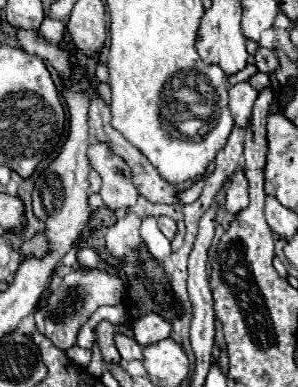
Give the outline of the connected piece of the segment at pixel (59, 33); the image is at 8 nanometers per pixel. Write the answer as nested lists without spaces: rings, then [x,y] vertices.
[[[46,17],[39,27],[39,33],[43,33],[47,39],[51,39],[53,44],[59,44],[63,39],[65,29],[65,22]]]

